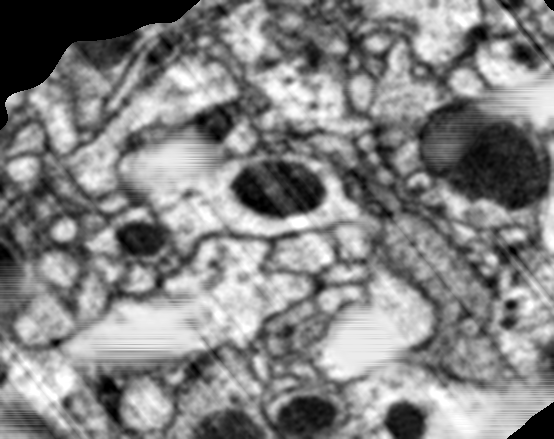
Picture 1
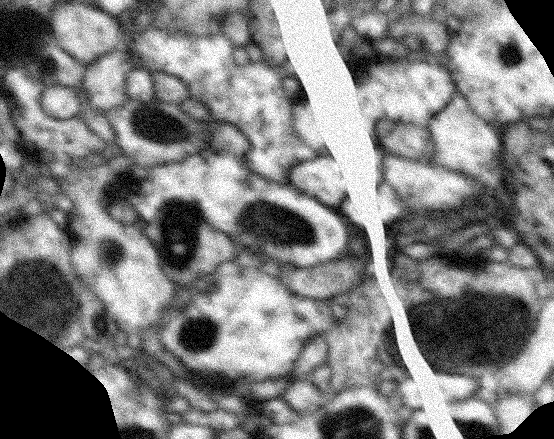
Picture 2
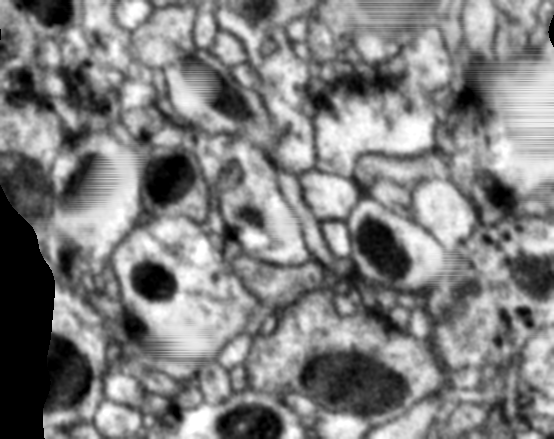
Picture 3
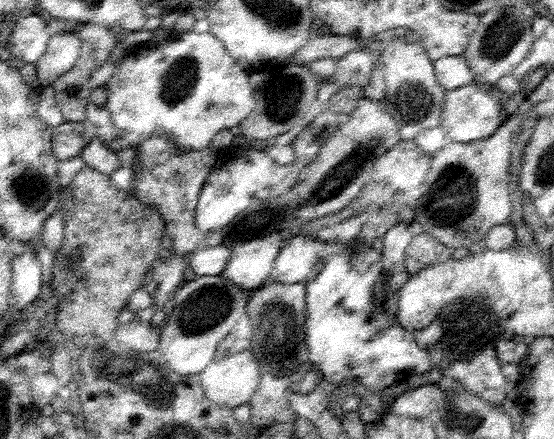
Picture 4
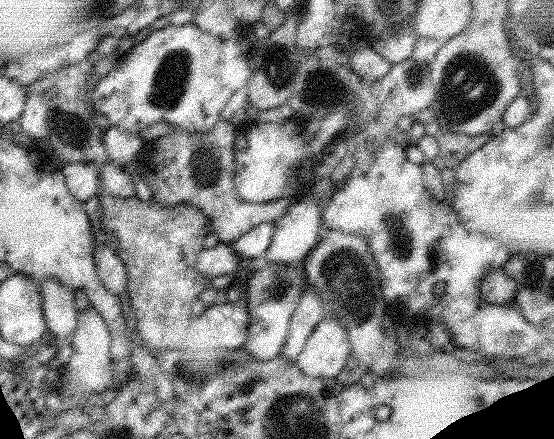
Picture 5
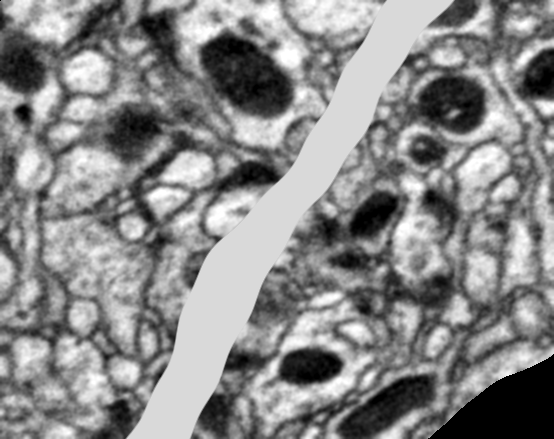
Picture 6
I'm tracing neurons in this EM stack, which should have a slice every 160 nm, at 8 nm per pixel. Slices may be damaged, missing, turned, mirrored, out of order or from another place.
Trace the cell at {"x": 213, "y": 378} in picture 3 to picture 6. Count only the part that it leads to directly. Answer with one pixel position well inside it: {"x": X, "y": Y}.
{"x": 125, "y": 372}

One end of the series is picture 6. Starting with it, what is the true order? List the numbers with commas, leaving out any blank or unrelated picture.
6, 5, 4, 3, 2, 1

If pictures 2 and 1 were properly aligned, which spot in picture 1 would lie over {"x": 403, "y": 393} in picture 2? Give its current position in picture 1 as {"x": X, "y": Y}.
{"x": 462, "y": 83}

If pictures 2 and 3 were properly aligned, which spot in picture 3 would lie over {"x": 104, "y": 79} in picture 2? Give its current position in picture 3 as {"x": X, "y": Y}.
{"x": 177, "y": 16}

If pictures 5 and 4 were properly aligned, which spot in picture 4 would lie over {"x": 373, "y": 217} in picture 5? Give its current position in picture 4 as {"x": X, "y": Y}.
{"x": 323, "y": 279}

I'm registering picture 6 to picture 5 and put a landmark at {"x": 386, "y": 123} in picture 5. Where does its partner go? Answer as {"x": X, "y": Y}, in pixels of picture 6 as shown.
{"x": 372, "y": 156}

